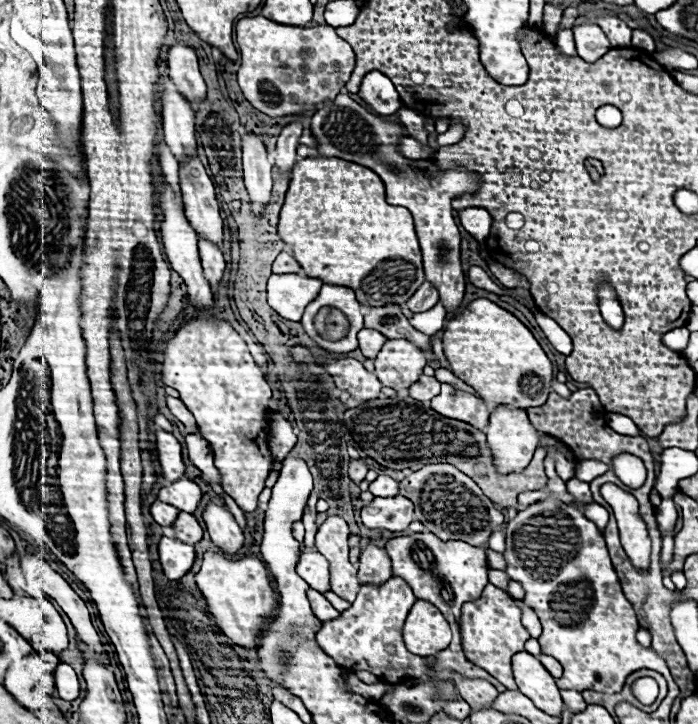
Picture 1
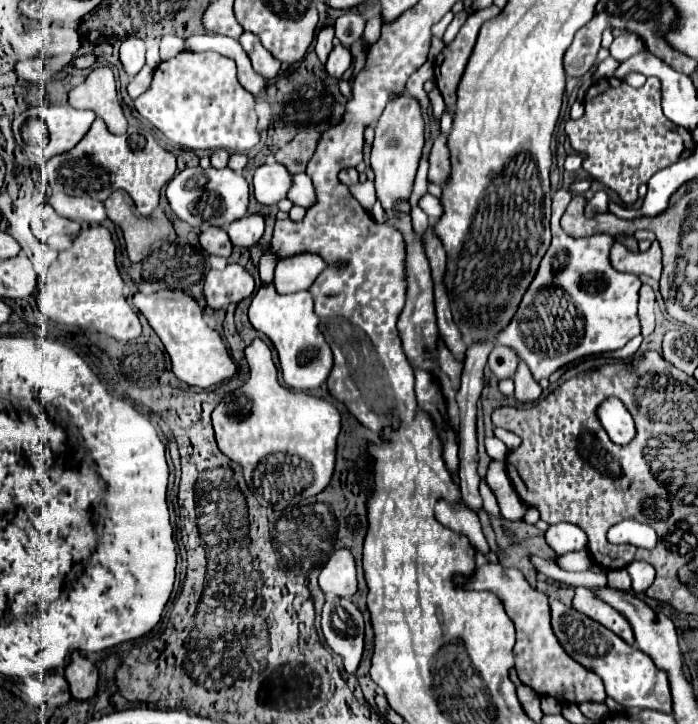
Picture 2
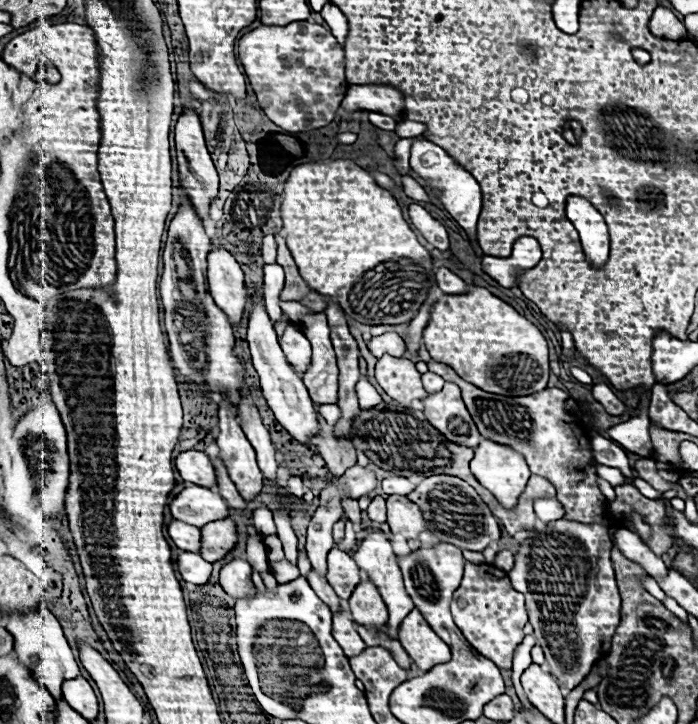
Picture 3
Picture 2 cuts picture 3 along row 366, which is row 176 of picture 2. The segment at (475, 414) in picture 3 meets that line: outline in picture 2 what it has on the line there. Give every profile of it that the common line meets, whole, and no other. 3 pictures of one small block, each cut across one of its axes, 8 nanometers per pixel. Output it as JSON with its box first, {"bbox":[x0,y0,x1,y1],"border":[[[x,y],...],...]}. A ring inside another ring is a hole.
{"bbox":[428,134,450,186],"border":[[[440,134],[430,150],[430,174],[428,180],[436,186],[444,186],[450,180],[450,150],[446,146],[446,136]]]}

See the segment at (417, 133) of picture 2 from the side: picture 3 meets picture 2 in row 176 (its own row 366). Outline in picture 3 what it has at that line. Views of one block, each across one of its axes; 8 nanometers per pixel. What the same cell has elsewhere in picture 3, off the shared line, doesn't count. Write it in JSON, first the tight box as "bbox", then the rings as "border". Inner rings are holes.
{"bbox":[374,356,426,406],"border":[[[382,356],[376,362],[374,376],[382,390],[402,406],[410,406],[414,398],[422,400],[426,396],[426,390],[420,382],[420,372],[408,358]]]}

